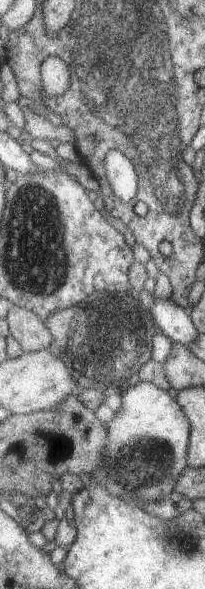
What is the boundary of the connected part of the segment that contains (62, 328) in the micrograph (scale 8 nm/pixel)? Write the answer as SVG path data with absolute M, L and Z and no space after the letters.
M131 291L123 293L94 292L81 304L55 312L45 320L47 328L53 334L53 344L49 350L69 366L71 376L83 389L112 389L121 390L128 386L127 381L133 374L138 374L139 369L151 356L153 335L158 326L153 324L151 315L146 306L141 305L136 295Z

